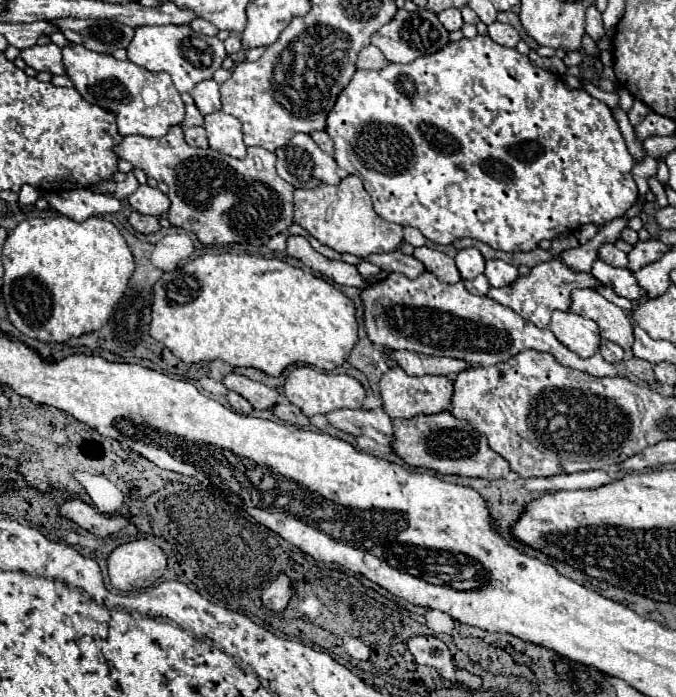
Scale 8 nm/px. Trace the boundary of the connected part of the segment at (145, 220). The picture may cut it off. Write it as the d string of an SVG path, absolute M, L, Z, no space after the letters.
M135 210L129 216L129 224L141 234L153 234L153 232L157 232L161 228L159 220L155 216L143 216L143 214L135 212Z

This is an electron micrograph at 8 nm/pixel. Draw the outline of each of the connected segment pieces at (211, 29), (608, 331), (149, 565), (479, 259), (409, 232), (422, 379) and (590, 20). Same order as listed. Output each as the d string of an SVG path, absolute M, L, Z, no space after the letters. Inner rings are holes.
M195 18L189 26L191 26L195 32L199 32L199 34L207 34L207 36L215 36L215 34L219 32L213 24L209 24L209 22L203 20L203 18Z
M575 290L571 298L573 304L569 310L597 322L603 340L619 344L625 352L631 350L633 328L627 312L605 300L597 290Z
M133 540L117 546L107 558L111 586L121 592L149 588L167 568L165 552L149 540Z
M477 248L459 250L455 256L455 264L457 264L457 270L463 280L473 280L475 276L483 274L483 270L485 270L485 258L481 256L481 252Z
M405 226L403 228L403 232L405 232L405 242L409 242L411 246L425 246L427 244L427 238L417 230L417 228L411 228L411 226Z
M393 366L379 382L383 410L391 418L413 418L417 414L439 414L451 406L453 382L447 376L407 376L403 368Z
M595 6L587 8L587 28L585 30L595 42L605 36L605 26L603 26L603 20L601 20L601 12Z

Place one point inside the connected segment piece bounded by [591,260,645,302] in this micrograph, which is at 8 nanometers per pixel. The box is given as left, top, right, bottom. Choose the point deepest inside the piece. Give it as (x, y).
(621, 280)

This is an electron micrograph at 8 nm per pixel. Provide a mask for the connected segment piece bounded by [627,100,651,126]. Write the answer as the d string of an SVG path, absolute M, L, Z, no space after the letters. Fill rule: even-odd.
M635 100L633 108L629 110L629 114L627 114L627 116L629 116L629 120L631 120L631 124L633 124L633 126L639 126L639 124L643 122L643 118L645 118L649 112L651 112L651 108L649 108L647 104L643 104L641 100Z

